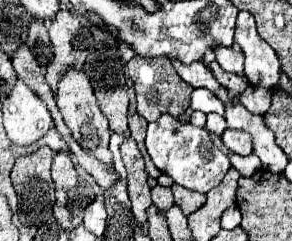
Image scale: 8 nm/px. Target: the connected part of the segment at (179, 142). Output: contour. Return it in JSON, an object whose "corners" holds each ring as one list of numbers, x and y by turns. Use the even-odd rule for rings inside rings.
{"corners":[[163,114,159,120,147,126,145,138,147,152,153,164,167,176,173,178,175,184,185,186,187,190,195,192,209,192,221,184,223,176,231,168,229,158,211,142,209,132,205,128,195,128,191,124,181,124,177,118]]}

